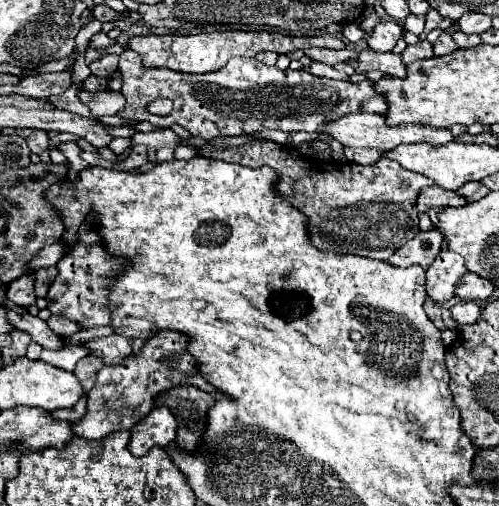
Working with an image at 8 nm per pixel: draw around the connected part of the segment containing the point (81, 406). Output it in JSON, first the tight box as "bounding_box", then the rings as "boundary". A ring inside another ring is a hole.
{"bounding_box":[49,397,87,423],"boundary":[[[83,397],[83,399],[79,399],[71,409],[55,409],[55,411],[51,411],[49,415],[51,415],[53,419],[57,419],[57,421],[71,421],[71,423],[75,423],[75,421],[79,421],[79,419],[85,415],[85,411],[87,411],[87,401],[85,401],[85,397]]]}

